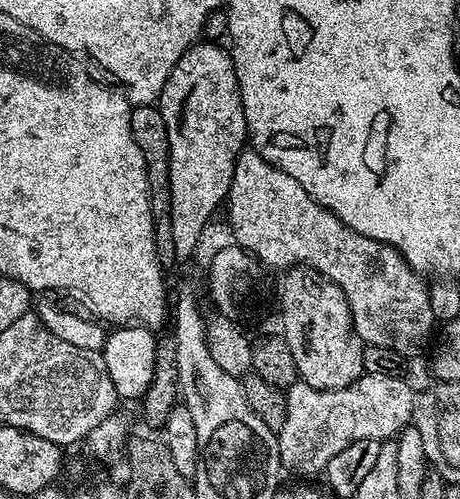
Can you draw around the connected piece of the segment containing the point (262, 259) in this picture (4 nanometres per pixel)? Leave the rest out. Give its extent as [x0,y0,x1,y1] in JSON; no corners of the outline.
[226,152,433,358]

